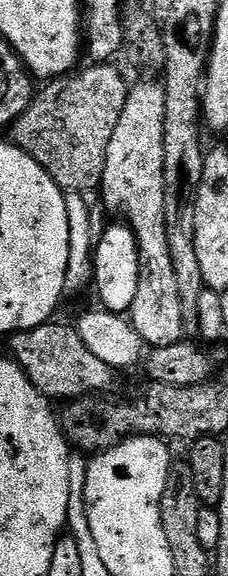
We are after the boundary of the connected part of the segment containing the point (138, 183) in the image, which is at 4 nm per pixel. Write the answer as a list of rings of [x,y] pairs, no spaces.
[[[138,80],[138,83],[129,87],[126,103],[124,104],[124,112],[120,114],[120,124],[116,124],[116,132],[112,132],[112,141],[108,144],[108,160],[104,164],[104,176],[100,187],[100,195],[102,194],[102,202],[114,214],[119,214],[121,221],[134,231],[136,240],[138,241],[138,287],[136,288],[136,300],[132,304],[132,308],[128,311],[130,322],[134,326],[134,330],[147,347],[155,346],[171,346],[177,342],[183,341],[184,338],[184,316],[180,312],[180,295],[176,289],[176,272],[172,269],[172,255],[168,252],[168,228],[164,228],[164,96],[166,95],[166,87],[158,80]]]

